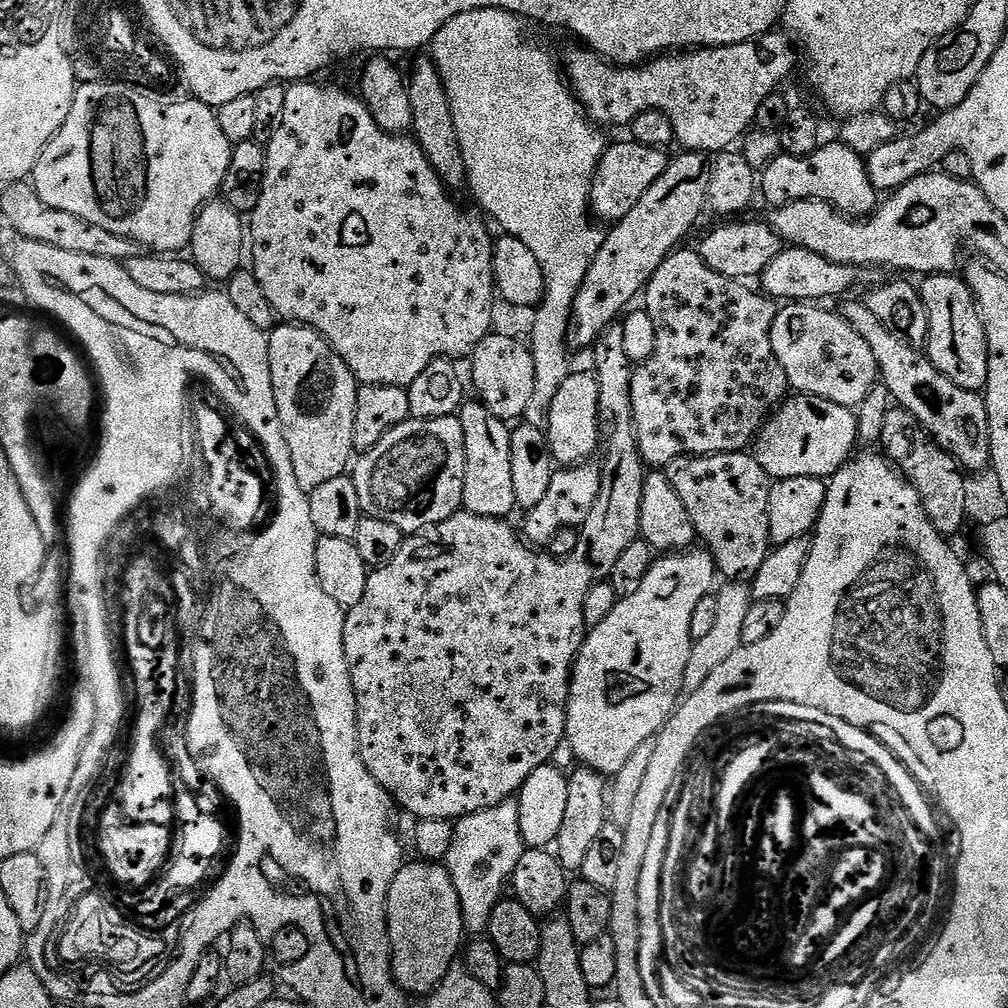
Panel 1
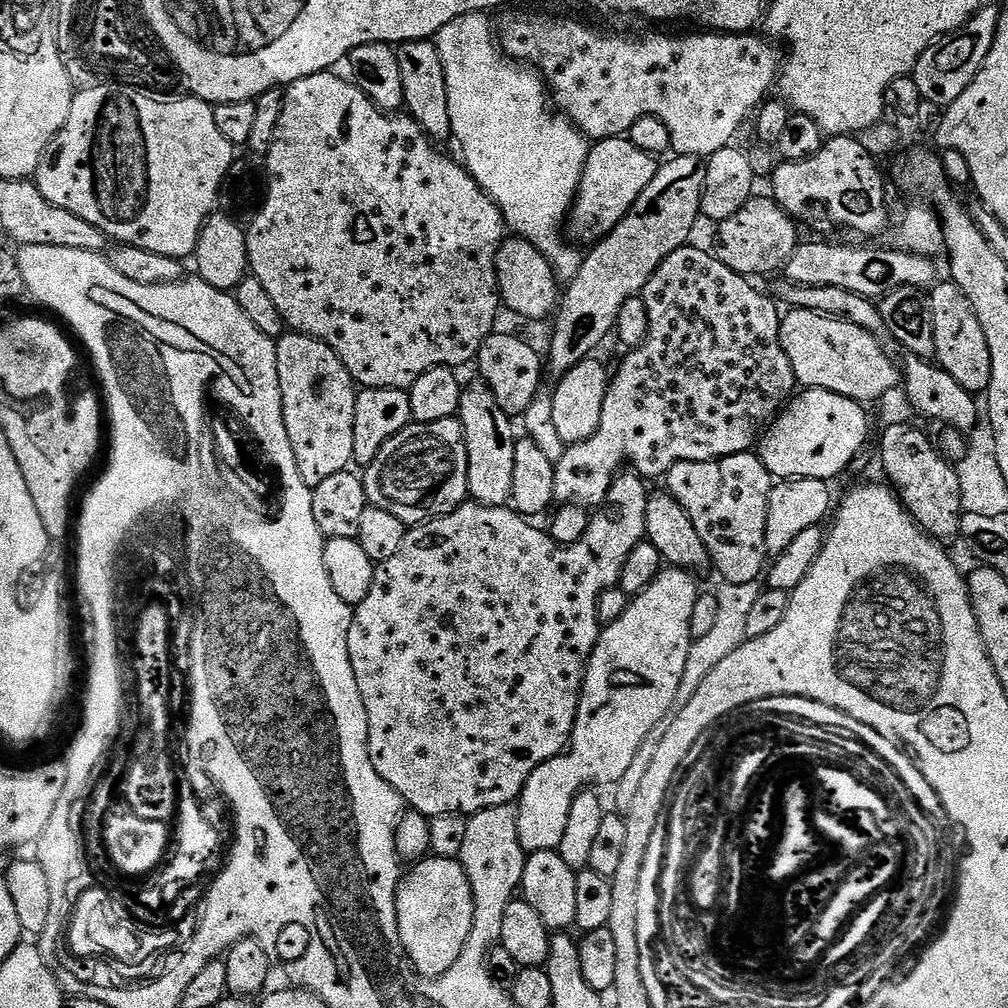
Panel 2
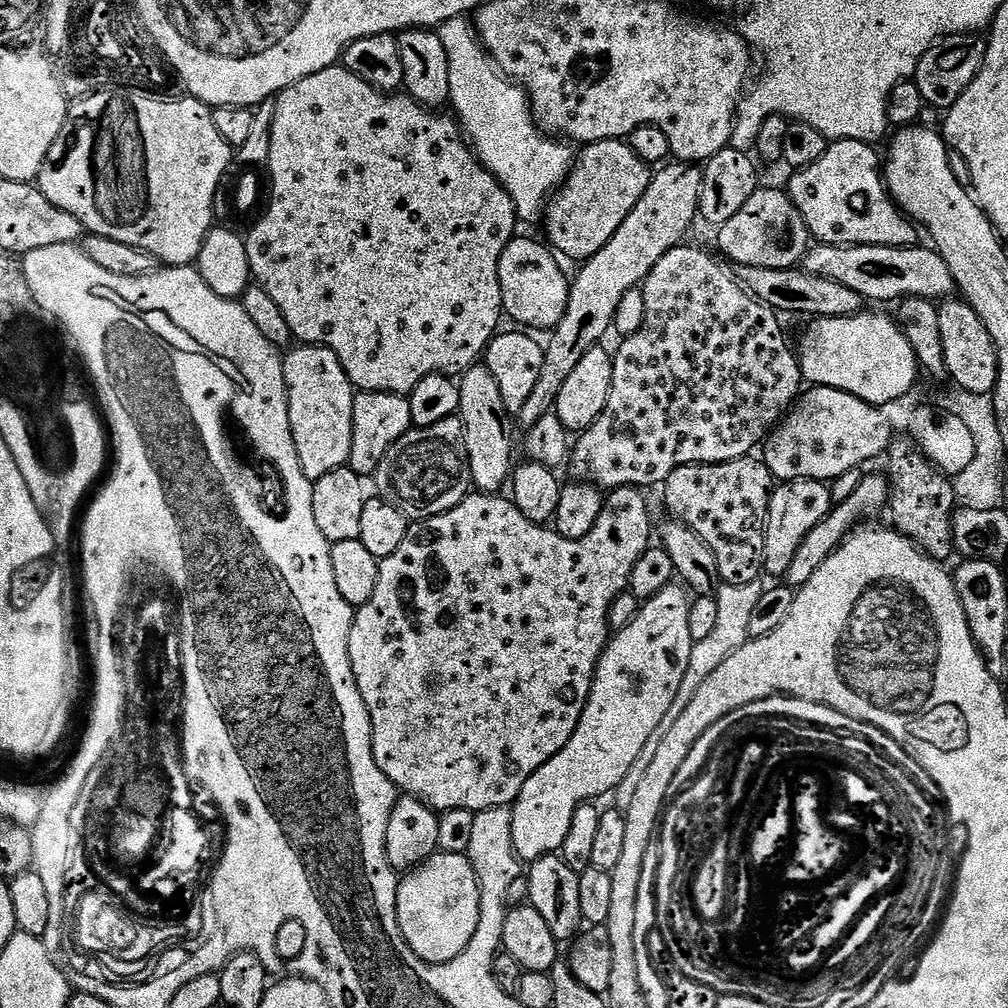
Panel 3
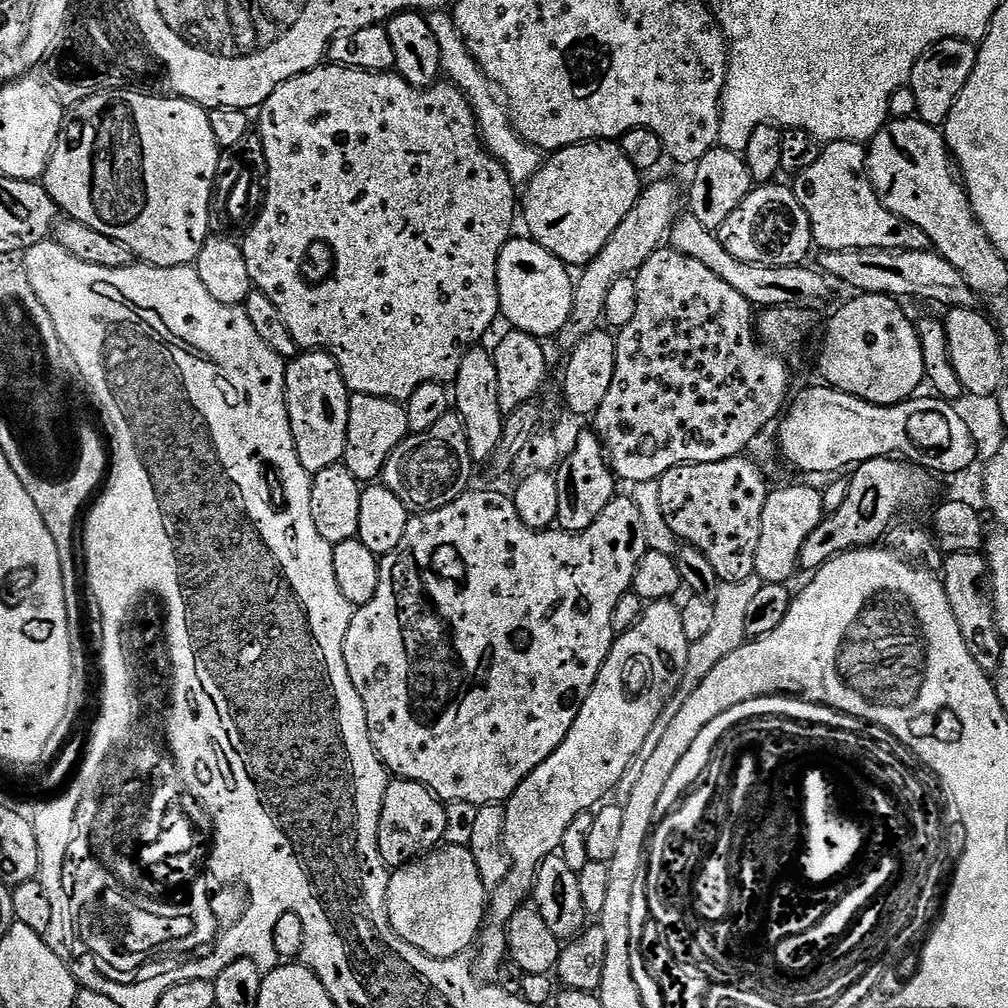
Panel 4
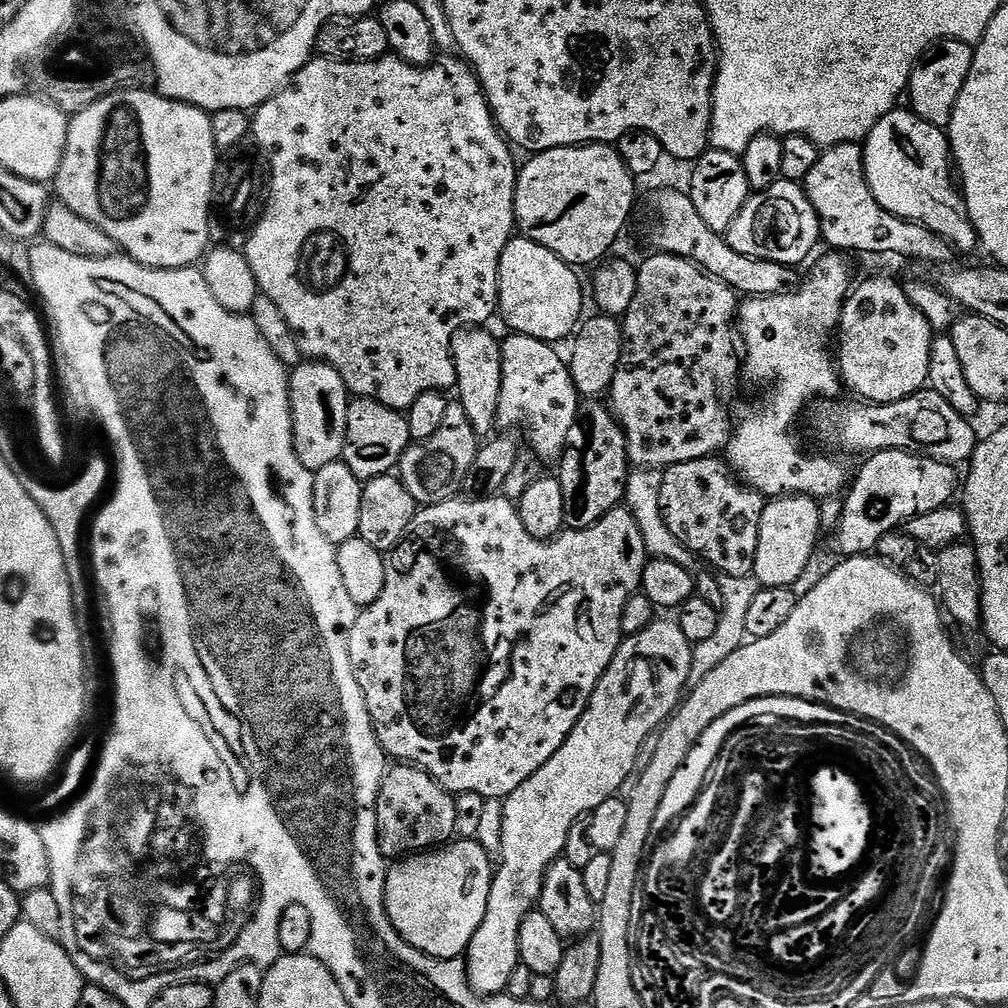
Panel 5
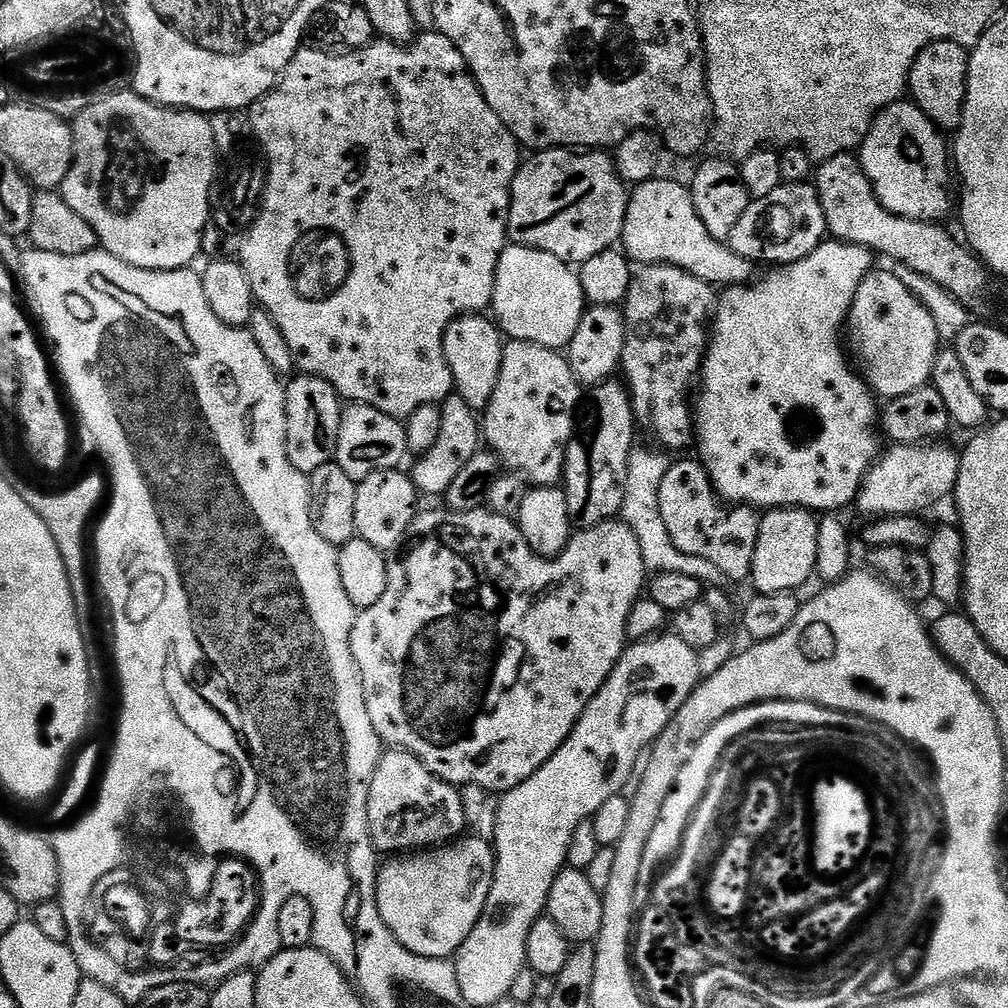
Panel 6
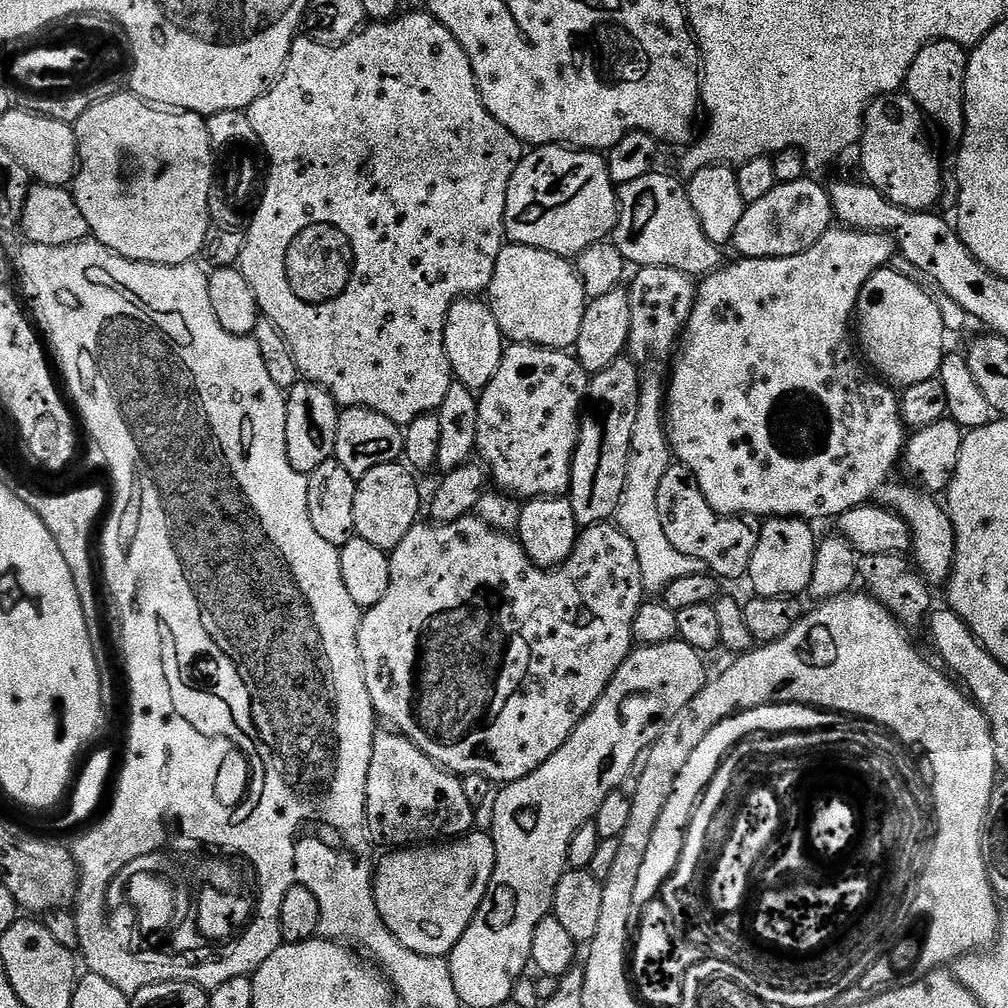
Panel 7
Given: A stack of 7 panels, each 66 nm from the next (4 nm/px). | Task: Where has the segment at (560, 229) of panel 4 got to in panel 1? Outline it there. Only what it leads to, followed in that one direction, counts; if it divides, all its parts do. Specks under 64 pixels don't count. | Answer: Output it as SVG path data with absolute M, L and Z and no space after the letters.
M626 138L621 144L609 143L604 149L592 183L591 211L595 219L615 222L626 218L626 214L638 206L638 198L642 198L642 194L646 194L646 190L650 190L650 186L654 186L654 182L658 182L658 178L662 178L668 169L670 156L666 153L663 147L639 144L632 138Z

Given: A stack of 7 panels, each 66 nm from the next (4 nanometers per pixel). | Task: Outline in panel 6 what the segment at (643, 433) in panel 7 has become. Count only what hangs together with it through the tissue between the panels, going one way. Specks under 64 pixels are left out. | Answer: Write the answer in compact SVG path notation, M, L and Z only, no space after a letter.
M633 447L630 454L630 462L628 463L628 473L626 474L626 498L622 502L622 510L620 516L624 524L630 526L630 530L634 530L634 538L638 538L638 546L642 546L642 558L644 559L645 569L649 573L669 572L670 574L686 574L690 578L700 581L701 585L725 583L722 570L718 570L718 566L714 566L711 562L706 562L702 558L694 558L682 554L682 550L678 550L678 546L674 546L674 542L670 542L670 534L666 531L666 524L662 522L662 510L658 506L658 490L662 490L662 478L666 478L666 470L670 463L669 453L656 448L640 448Z

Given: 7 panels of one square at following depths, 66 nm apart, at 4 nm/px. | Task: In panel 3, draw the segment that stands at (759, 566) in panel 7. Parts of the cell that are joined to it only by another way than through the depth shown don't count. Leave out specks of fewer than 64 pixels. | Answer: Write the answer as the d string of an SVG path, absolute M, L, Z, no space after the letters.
M786 480L773 487L764 535L764 572L767 575L787 577L790 562L794 554L798 554L798 546L802 546L806 534L826 519L834 507L828 488L831 487L823 480Z

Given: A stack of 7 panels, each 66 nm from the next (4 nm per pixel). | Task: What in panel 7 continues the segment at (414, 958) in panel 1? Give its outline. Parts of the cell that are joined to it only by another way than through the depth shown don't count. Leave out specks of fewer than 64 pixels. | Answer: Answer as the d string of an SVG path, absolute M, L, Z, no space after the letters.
M473 830L435 846L409 846L379 857L372 892L384 924L410 950L447 957L470 926L496 865L496 847L487 831Z

